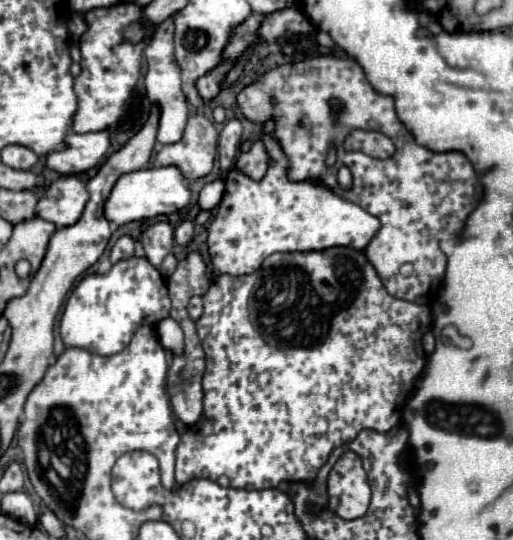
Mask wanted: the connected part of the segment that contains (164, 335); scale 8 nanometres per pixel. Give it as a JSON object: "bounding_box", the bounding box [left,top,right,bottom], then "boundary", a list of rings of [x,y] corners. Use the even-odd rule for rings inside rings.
{"bounding_box":[158,317,184,355],"boundary":[[[170,317],[160,321],[158,327],[158,337],[160,337],[160,343],[166,351],[172,351],[174,355],[182,355],[184,353],[184,335],[182,335],[182,329],[176,321],[172,321]]]}

